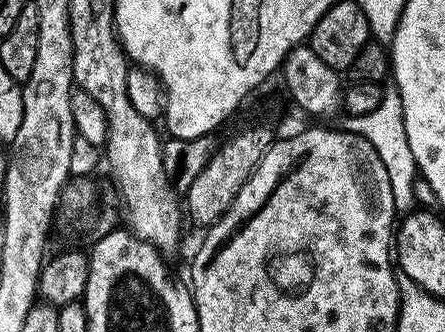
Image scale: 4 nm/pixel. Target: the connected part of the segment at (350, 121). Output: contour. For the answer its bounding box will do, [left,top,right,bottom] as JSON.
[342,80,418,212]

